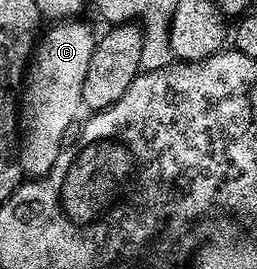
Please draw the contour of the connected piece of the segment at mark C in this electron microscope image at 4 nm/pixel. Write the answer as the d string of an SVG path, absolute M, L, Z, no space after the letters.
M72 17L66 21L55 21L51 27L38 36L33 48L33 54L27 64L25 72L25 86L21 91L19 104L19 169L27 177L45 177L49 169L53 169L53 161L57 161L62 145L62 133L68 126L80 118L79 111L83 107L81 85L85 81L85 69L89 69L89 57L93 57L96 32L91 32L91 27L79 17Z

